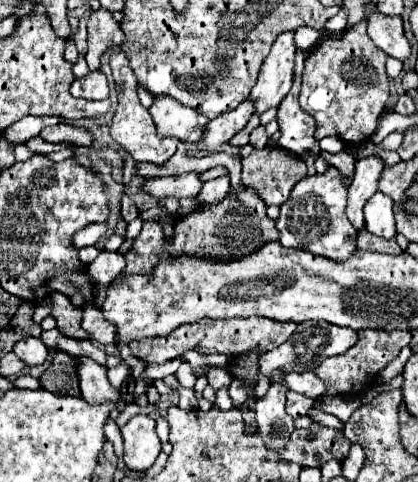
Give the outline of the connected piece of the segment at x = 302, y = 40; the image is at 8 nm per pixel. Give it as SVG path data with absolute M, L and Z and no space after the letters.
M300 27L300 29L296 29L294 31L296 35L294 35L294 41L296 41L296 47L298 49L304 49L304 51L310 51L318 41L316 41L316 37L320 35L316 29L312 29L312 27Z

